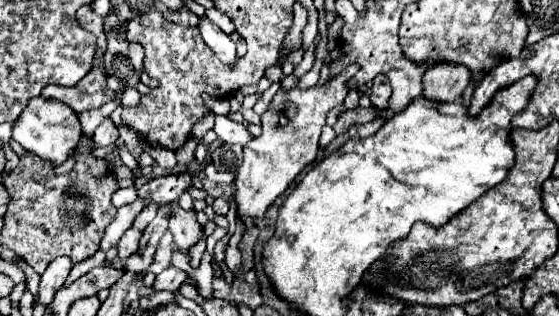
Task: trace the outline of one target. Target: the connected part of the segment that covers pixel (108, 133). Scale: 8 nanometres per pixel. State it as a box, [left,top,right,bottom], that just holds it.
[93,118,119,148]

